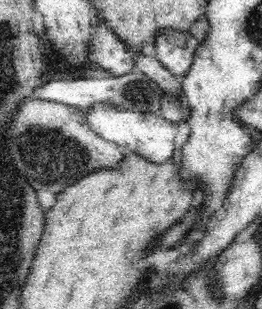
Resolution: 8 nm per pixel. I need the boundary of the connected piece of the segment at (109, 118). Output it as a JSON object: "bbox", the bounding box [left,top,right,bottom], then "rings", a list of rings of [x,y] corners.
{"bbox":[86,100,178,161],"rings":[[[98,100],[93,101],[93,104],[86,108],[86,122],[101,138],[113,141],[126,150],[133,149],[143,153],[153,161],[161,161],[174,151],[173,139],[177,134],[178,123],[169,122],[159,112],[141,112],[137,109],[121,107],[115,101]]]}

